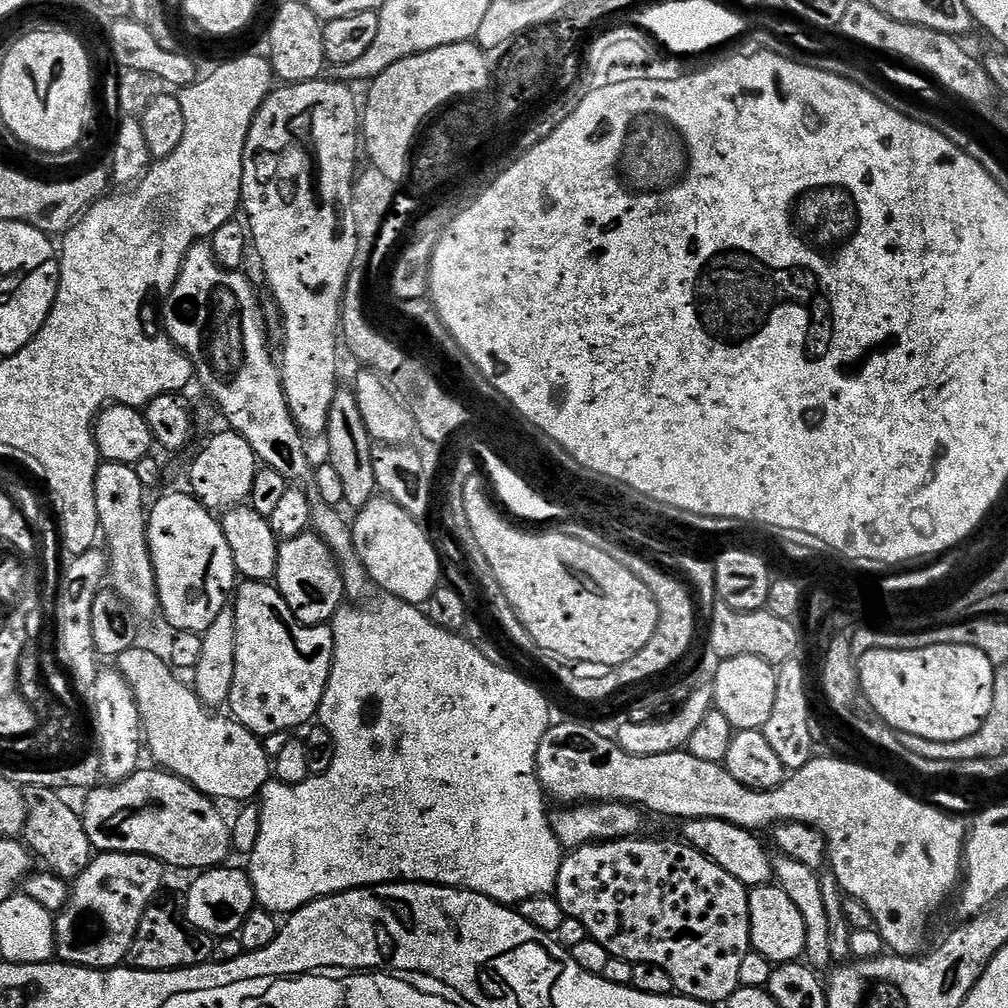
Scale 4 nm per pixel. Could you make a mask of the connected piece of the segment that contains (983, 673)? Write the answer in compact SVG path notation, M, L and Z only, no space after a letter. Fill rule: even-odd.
M944 643L922 649L874 649L858 660L858 667L861 692L889 728L939 744L970 738L986 722L994 702L997 665L974 646Z

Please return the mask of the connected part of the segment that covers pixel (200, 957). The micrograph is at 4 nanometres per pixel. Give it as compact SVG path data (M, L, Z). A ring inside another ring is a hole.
M163 896L153 900L142 914L134 942L130 942L127 967L139 968L141 972L176 972L180 968L196 968L199 964L209 963L216 945L214 937L190 922L181 901Z

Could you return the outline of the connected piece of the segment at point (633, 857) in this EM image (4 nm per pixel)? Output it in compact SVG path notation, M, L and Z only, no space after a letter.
M629 838L627 840L602 840L594 844L584 844L581 848L573 848L565 855L562 866L558 870L558 882L556 883L555 898L562 906L565 916L578 918L582 926L586 926L589 937L602 946L612 958L622 959L630 964L650 962L650 966L662 966L666 974L670 974L672 987L681 996L689 996L698 1002L706 1002L710 1006L723 1005L734 994L734 990L740 987L738 970L742 967L742 958L752 948L752 935L750 934L750 906L748 905L749 889L744 887L734 874L726 874L718 862L709 858L708 853L700 852L697 848L691 848L688 843L676 840L644 840L645 838Z

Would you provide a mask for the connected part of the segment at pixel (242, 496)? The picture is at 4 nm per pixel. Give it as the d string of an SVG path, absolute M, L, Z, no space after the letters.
M231 430L216 432L204 444L204 449L188 468L188 484L195 496L209 510L241 507L251 497L258 461L250 442Z

